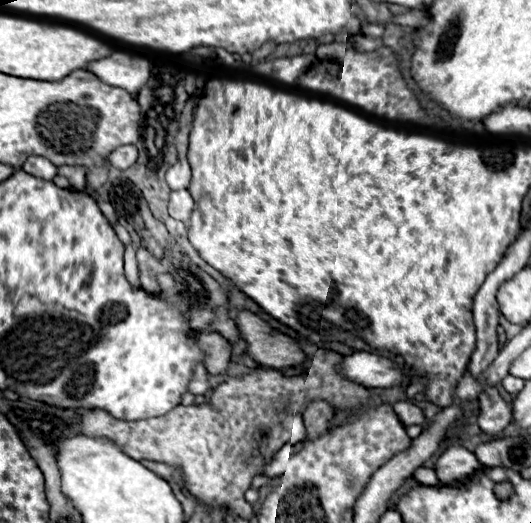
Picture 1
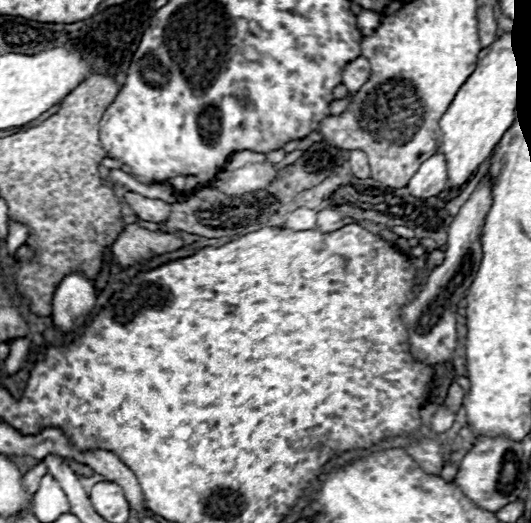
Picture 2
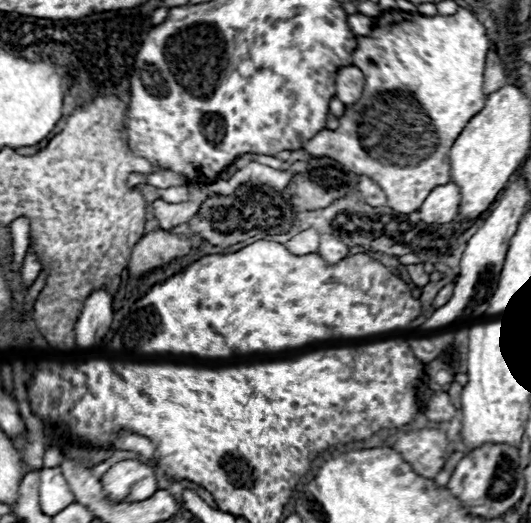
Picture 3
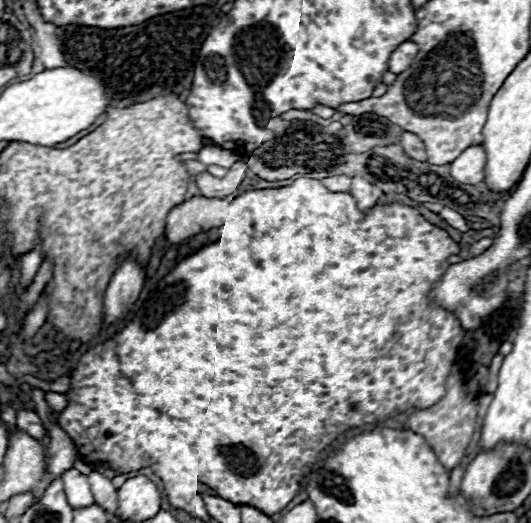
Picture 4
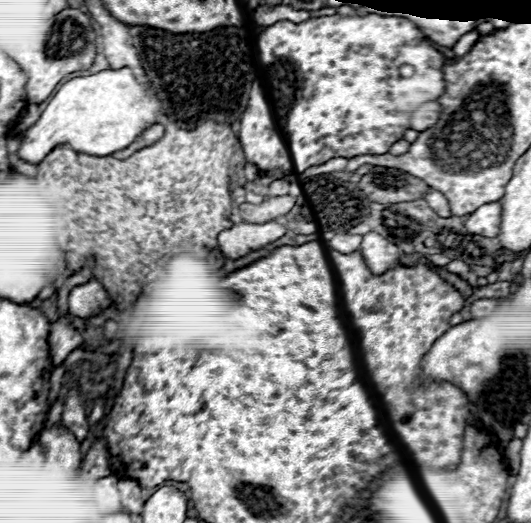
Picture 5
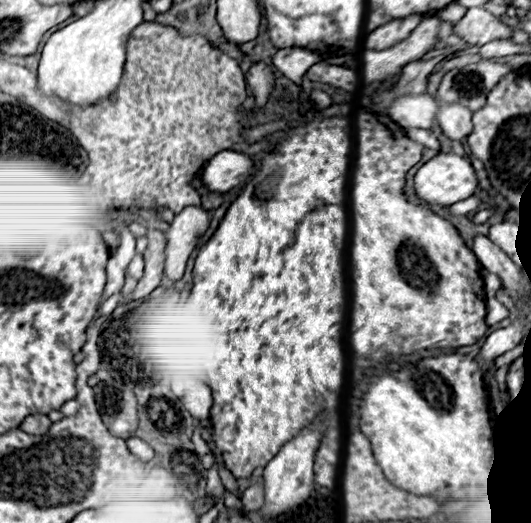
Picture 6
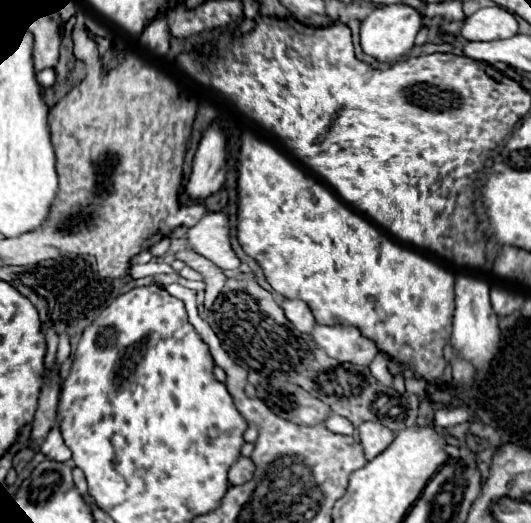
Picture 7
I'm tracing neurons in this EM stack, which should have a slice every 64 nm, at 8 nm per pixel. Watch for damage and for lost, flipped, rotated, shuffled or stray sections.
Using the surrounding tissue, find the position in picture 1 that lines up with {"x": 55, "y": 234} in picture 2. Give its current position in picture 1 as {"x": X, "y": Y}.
{"x": 282, "y": 421}

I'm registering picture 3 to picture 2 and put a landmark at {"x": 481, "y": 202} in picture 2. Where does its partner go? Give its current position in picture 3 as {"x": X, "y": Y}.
{"x": 501, "y": 227}

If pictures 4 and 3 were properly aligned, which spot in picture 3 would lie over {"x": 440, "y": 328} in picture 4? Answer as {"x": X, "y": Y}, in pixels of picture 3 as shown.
{"x": 394, "y": 353}

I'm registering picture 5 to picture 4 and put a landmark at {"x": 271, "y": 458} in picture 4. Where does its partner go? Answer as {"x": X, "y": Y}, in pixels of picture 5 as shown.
{"x": 305, "y": 504}

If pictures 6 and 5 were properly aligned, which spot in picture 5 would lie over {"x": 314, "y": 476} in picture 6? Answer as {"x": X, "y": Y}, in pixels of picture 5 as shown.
{"x": 453, "y": 387}

